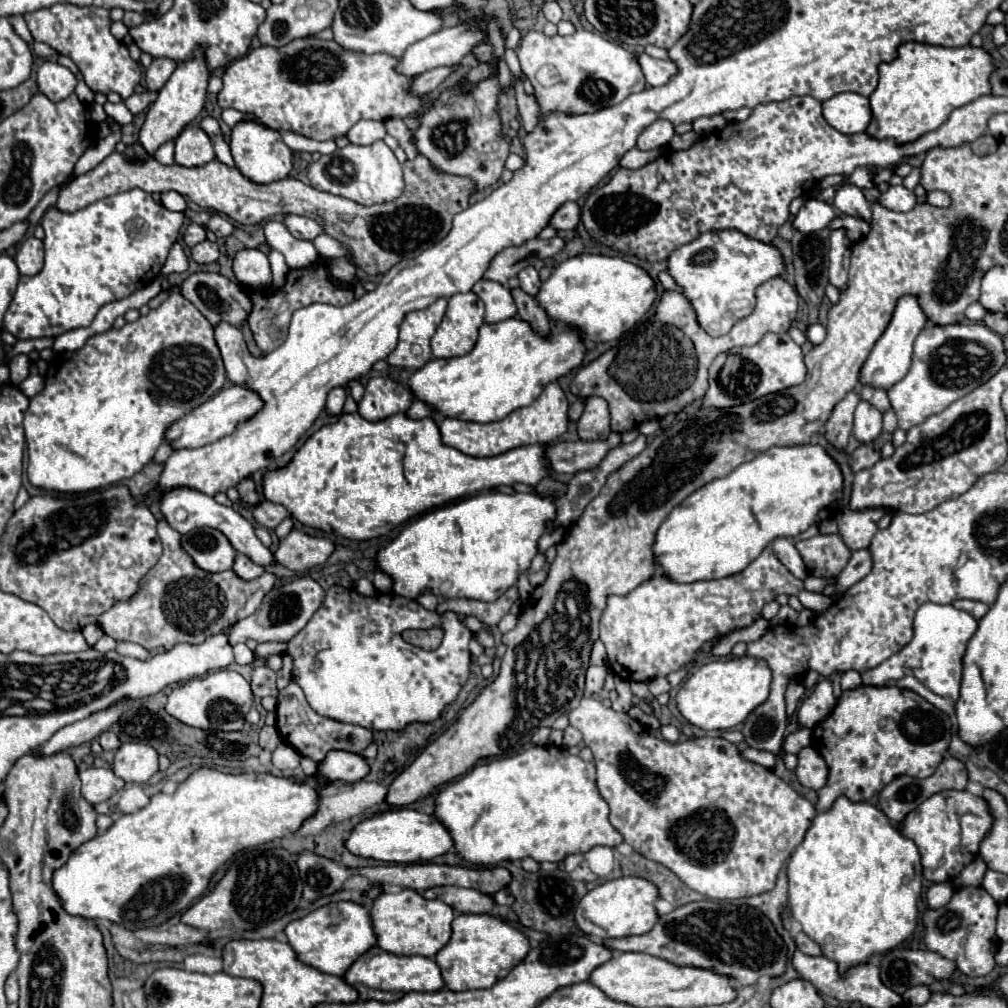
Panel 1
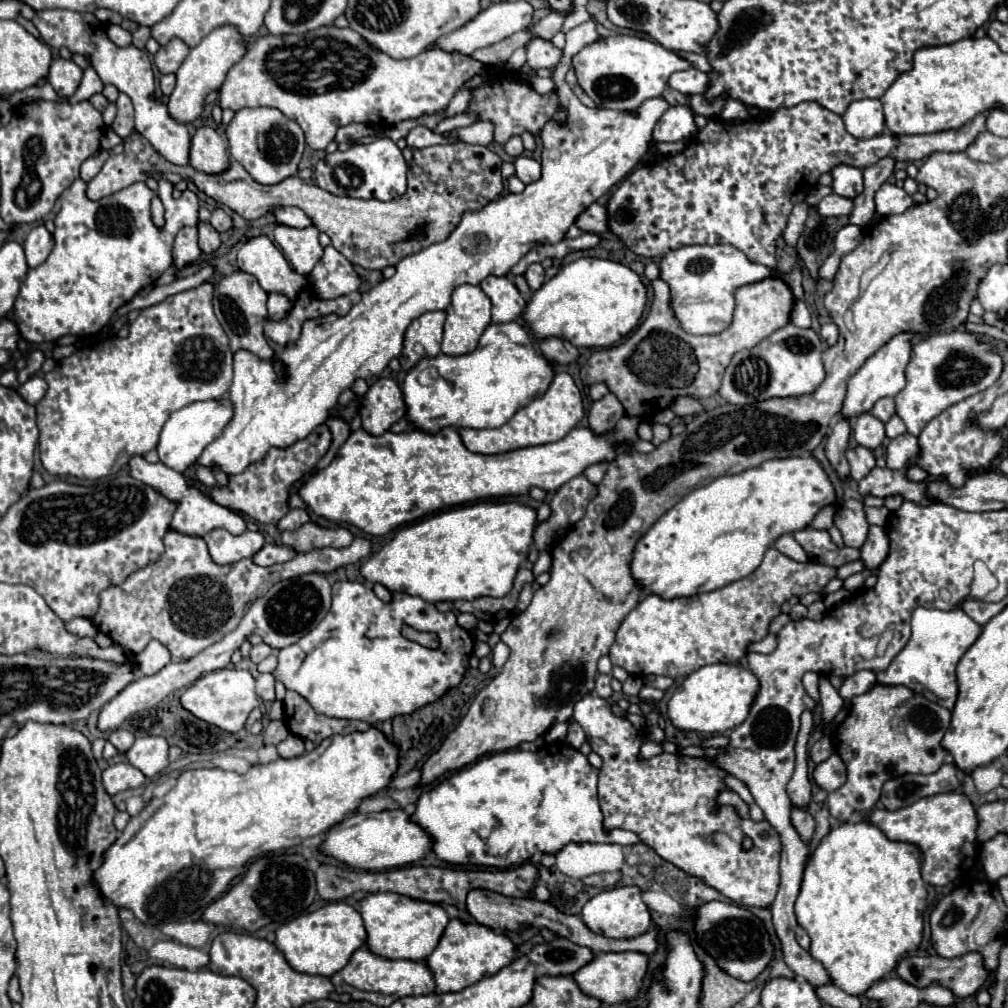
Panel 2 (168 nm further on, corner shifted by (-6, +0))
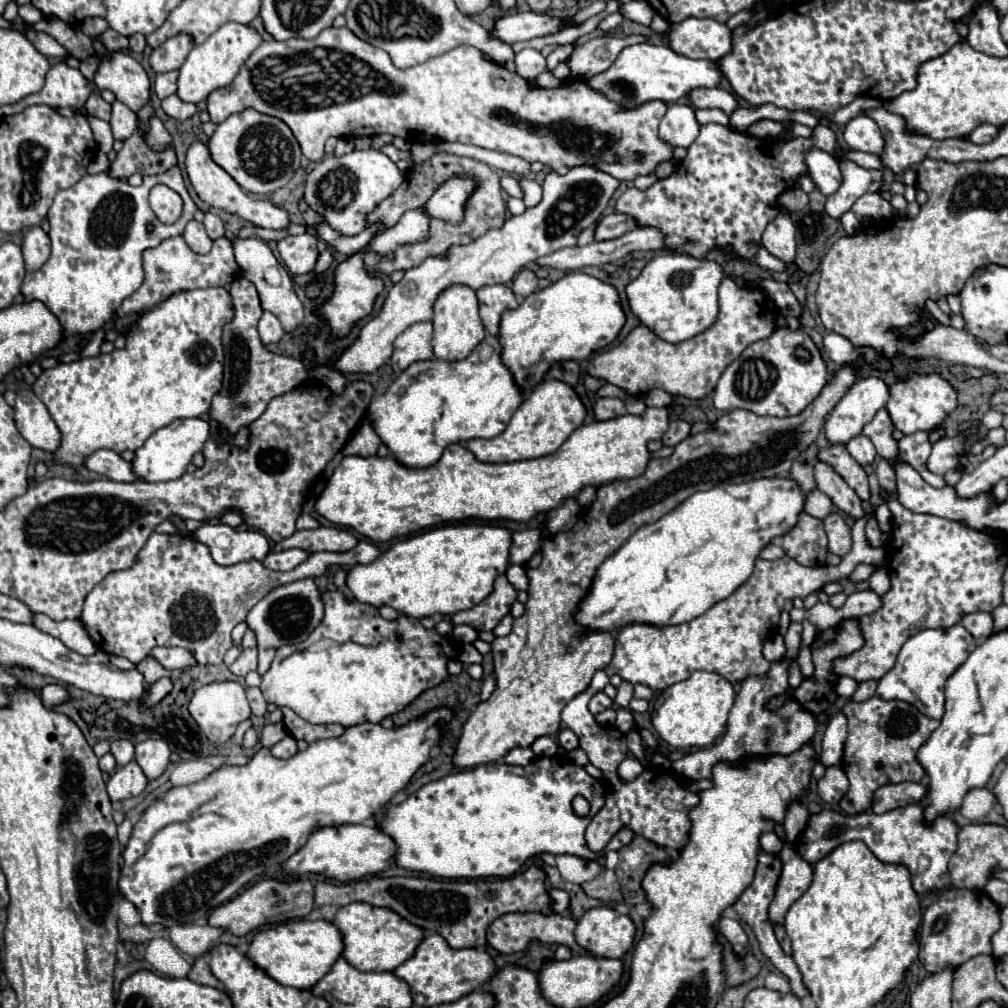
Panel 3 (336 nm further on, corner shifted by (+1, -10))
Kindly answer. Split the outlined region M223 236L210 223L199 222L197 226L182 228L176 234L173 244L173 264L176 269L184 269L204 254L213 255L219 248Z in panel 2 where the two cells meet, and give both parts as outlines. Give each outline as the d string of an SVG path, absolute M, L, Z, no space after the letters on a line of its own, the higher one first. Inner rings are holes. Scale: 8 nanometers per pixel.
M199 222L198 227L198 245L201 253L205 257L213 255L219 248L223 236L216 232L210 223Z
M188 226L176 234L173 244L173 264L176 269L184 269L201 256L198 245L198 227Z

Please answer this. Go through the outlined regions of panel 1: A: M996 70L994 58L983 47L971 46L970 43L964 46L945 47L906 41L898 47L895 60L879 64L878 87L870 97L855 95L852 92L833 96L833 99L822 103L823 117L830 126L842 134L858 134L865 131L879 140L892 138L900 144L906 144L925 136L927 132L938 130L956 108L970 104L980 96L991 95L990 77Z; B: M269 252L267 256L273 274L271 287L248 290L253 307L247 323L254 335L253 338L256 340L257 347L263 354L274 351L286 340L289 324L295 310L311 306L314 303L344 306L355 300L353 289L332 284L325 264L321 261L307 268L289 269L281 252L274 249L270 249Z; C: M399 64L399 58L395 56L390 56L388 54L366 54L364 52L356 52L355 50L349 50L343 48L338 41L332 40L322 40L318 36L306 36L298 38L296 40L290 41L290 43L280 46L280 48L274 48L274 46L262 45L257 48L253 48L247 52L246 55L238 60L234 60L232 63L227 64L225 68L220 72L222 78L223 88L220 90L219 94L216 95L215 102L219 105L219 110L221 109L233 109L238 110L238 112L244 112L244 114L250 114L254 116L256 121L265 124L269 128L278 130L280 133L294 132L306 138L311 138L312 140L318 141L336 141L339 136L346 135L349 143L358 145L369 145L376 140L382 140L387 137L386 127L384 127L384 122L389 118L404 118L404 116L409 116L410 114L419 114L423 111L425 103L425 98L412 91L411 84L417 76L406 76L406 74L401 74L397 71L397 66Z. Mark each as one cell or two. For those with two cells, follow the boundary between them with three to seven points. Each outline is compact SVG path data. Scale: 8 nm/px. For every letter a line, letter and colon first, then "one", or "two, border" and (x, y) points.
A: two, border (869, 97), (871, 119), (865, 131)
B: two, border (289, 269), (281, 287), (277, 291), (270, 288)
C: two, border (383, 122), (376, 119), (363, 118), (344, 134)

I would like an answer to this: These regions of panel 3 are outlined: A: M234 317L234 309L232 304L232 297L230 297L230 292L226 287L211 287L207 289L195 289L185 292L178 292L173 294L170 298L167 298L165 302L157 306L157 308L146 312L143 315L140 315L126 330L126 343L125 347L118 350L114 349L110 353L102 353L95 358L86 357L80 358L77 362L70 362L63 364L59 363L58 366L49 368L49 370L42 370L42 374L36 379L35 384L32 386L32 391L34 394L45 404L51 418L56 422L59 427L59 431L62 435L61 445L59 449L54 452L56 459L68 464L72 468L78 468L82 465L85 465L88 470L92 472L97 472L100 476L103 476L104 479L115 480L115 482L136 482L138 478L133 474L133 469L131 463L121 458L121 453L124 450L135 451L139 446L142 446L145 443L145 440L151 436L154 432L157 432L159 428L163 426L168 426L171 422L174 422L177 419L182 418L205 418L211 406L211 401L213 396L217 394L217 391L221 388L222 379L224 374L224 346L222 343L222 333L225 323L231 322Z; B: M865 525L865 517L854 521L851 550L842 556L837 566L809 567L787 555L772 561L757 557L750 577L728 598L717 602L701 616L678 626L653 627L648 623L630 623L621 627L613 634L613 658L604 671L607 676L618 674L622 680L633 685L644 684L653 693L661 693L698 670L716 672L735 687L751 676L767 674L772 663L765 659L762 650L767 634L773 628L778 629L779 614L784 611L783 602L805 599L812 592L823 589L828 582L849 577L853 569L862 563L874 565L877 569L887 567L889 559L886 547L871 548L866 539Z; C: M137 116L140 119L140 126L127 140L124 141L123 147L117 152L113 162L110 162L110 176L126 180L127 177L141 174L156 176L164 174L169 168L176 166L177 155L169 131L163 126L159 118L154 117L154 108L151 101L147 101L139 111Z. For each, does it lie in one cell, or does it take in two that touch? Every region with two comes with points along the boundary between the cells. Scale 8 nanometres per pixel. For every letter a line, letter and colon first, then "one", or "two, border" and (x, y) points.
A: two, border (119, 455), (112, 449), (103, 447), (95, 449), (88, 454), (82, 460), (83, 464)
B: one
C: two, border (153, 117), (149, 120), (148, 130), (144, 134), (146, 142), (157, 150), (171, 145)

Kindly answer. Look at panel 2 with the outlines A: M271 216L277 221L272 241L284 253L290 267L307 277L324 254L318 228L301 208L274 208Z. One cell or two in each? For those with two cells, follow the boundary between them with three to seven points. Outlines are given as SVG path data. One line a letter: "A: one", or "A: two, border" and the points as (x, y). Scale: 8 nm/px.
A: two, border (277, 224), (282, 223), (299, 228), (312, 225)

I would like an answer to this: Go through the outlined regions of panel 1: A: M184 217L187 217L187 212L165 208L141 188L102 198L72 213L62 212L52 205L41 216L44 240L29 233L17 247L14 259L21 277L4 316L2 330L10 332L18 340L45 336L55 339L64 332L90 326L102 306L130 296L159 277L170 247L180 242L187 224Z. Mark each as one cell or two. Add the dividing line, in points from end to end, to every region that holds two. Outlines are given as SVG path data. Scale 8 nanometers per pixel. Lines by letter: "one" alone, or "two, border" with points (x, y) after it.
A: two, border (43, 240), (44, 254), (41, 268), (32, 275), (21, 275)

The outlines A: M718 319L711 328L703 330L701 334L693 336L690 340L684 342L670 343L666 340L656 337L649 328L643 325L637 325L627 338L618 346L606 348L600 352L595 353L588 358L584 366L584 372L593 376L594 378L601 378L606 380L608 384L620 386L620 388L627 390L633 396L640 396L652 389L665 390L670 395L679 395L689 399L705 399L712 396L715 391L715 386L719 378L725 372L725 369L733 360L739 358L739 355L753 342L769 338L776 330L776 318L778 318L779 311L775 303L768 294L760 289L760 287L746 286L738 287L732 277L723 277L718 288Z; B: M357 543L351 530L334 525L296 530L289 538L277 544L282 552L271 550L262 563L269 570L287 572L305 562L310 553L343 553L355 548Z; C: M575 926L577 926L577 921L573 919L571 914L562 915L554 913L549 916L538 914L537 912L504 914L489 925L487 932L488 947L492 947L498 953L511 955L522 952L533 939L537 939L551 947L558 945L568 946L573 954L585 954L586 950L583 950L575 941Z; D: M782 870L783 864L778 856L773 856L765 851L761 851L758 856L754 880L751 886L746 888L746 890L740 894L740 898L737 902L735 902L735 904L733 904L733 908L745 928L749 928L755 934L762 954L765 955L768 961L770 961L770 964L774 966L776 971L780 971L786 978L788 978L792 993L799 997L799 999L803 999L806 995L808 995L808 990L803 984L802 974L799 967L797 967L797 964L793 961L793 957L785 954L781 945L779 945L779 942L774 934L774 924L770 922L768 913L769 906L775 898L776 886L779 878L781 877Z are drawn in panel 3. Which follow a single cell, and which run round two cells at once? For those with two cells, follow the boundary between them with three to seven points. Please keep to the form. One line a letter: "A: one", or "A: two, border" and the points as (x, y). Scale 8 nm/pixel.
A: one
B: two, border (283, 550), (299, 547), (310, 552)
C: one
D: one

